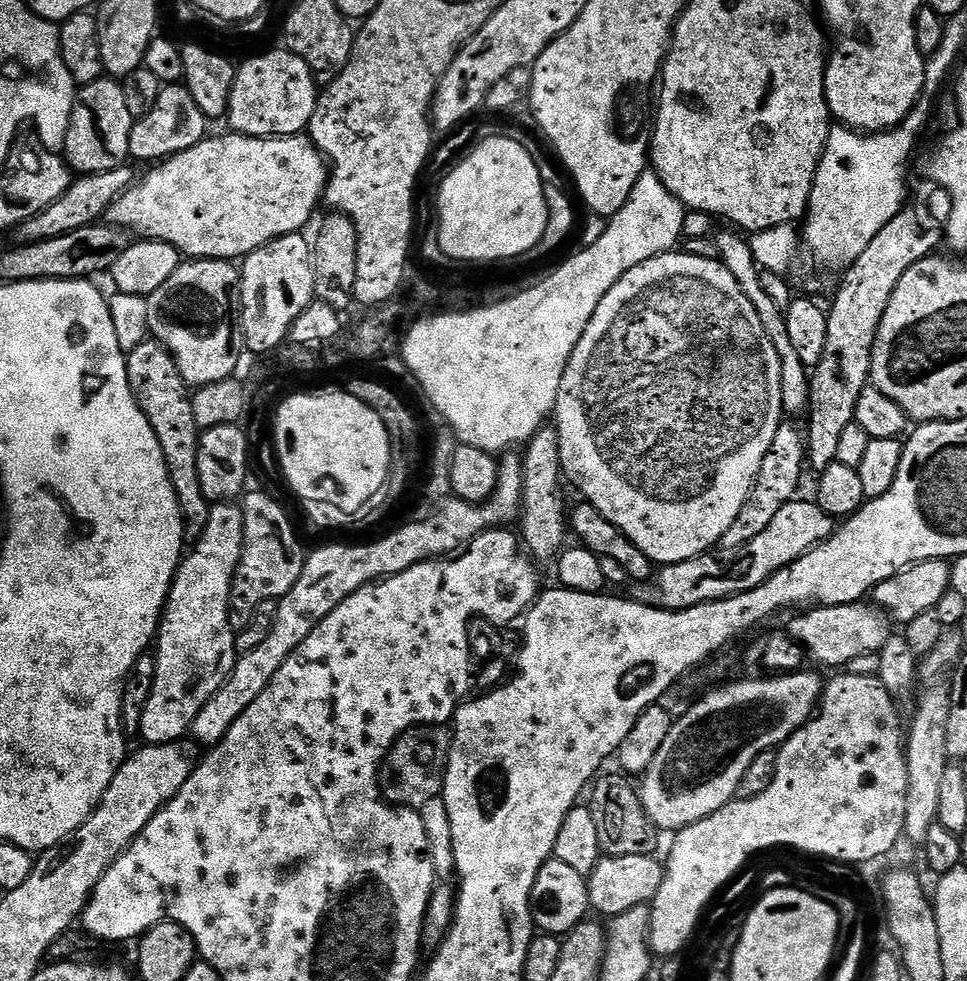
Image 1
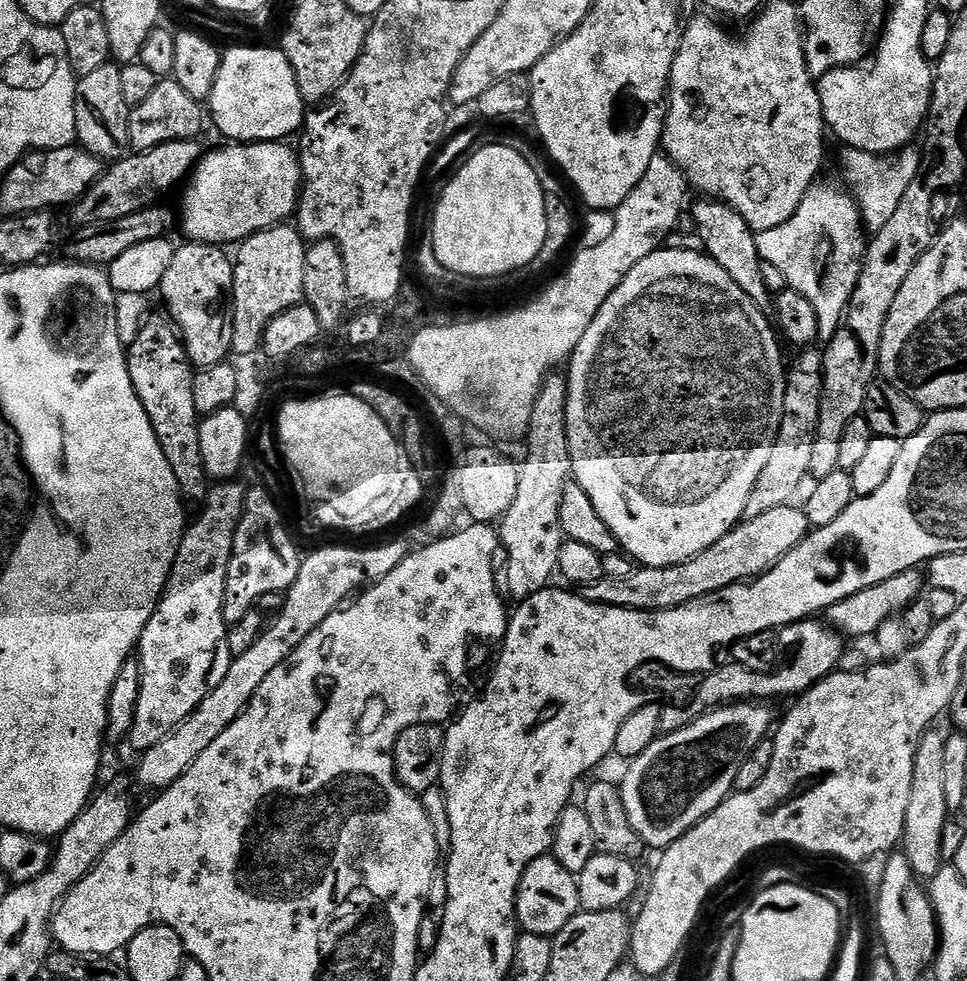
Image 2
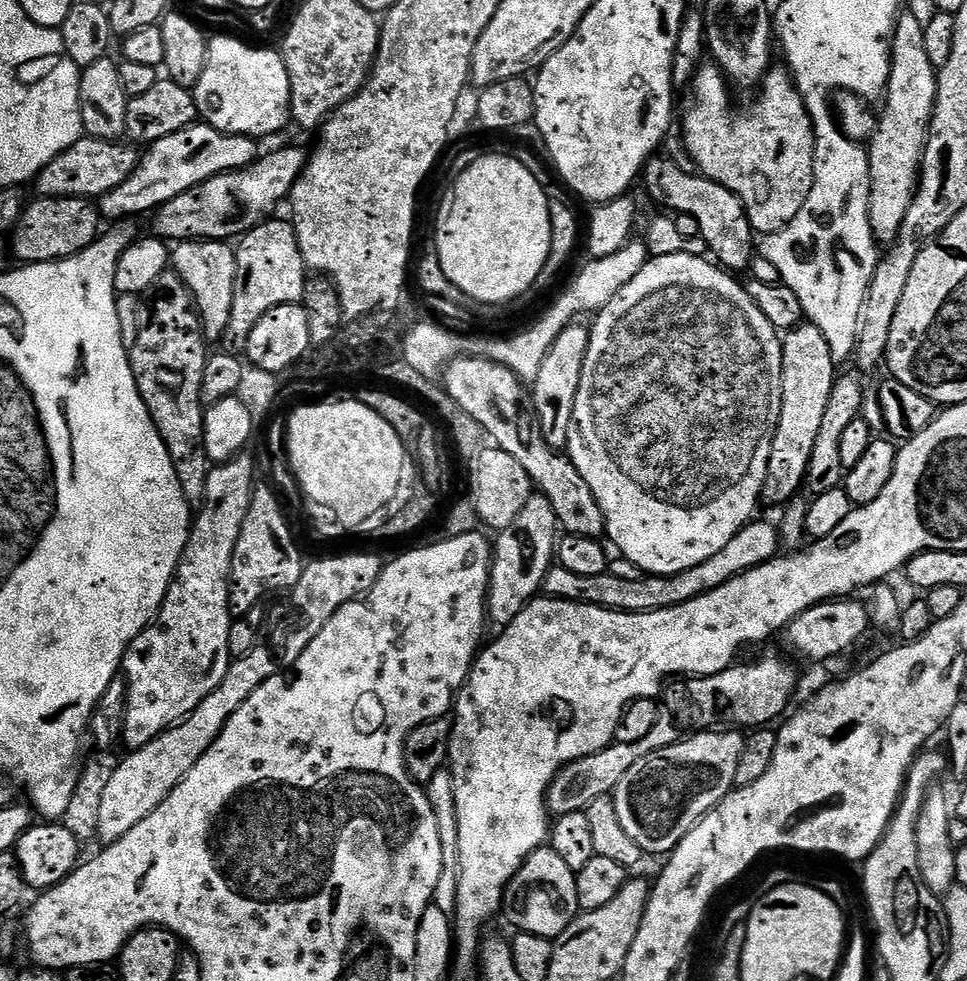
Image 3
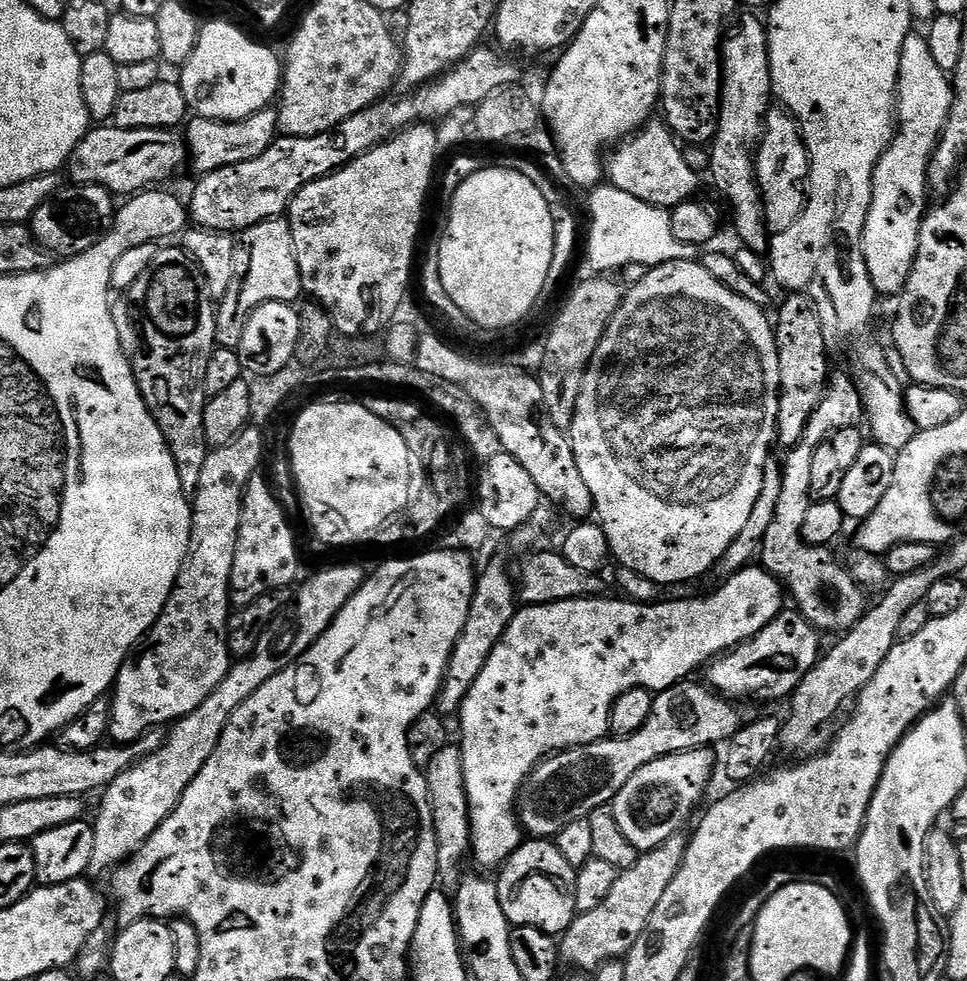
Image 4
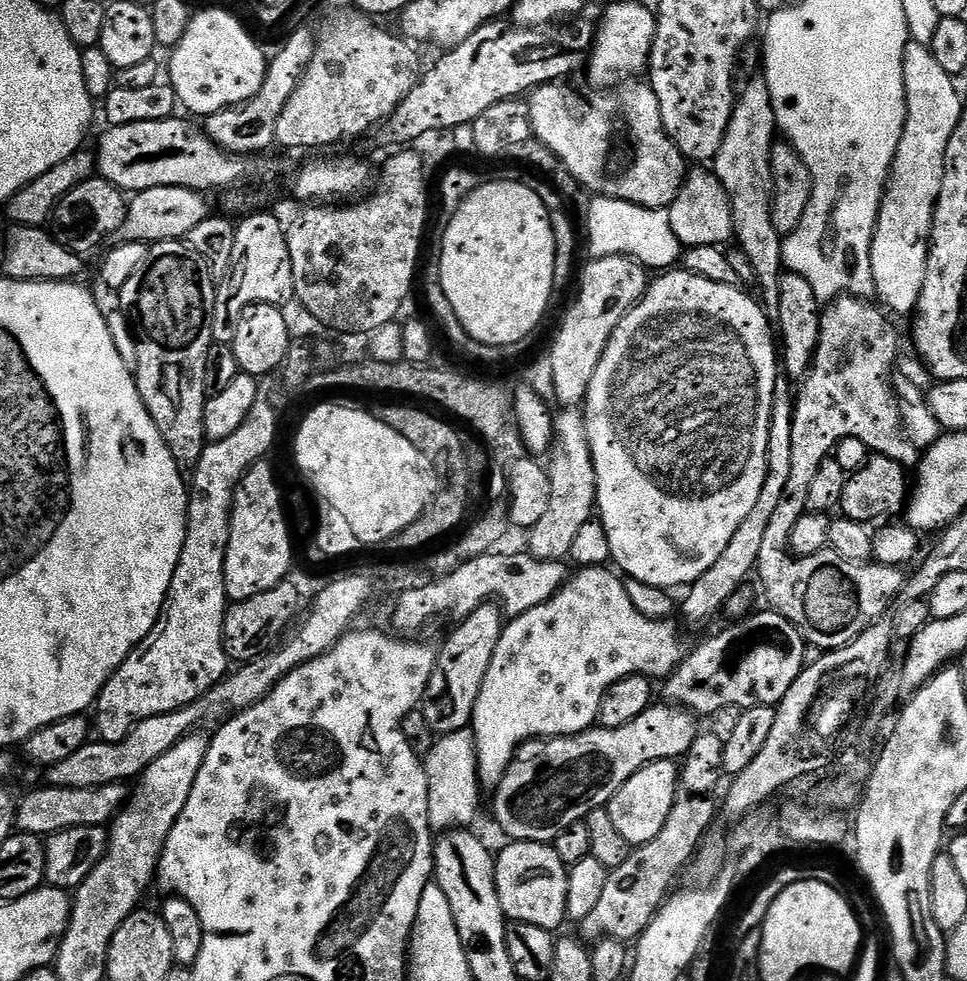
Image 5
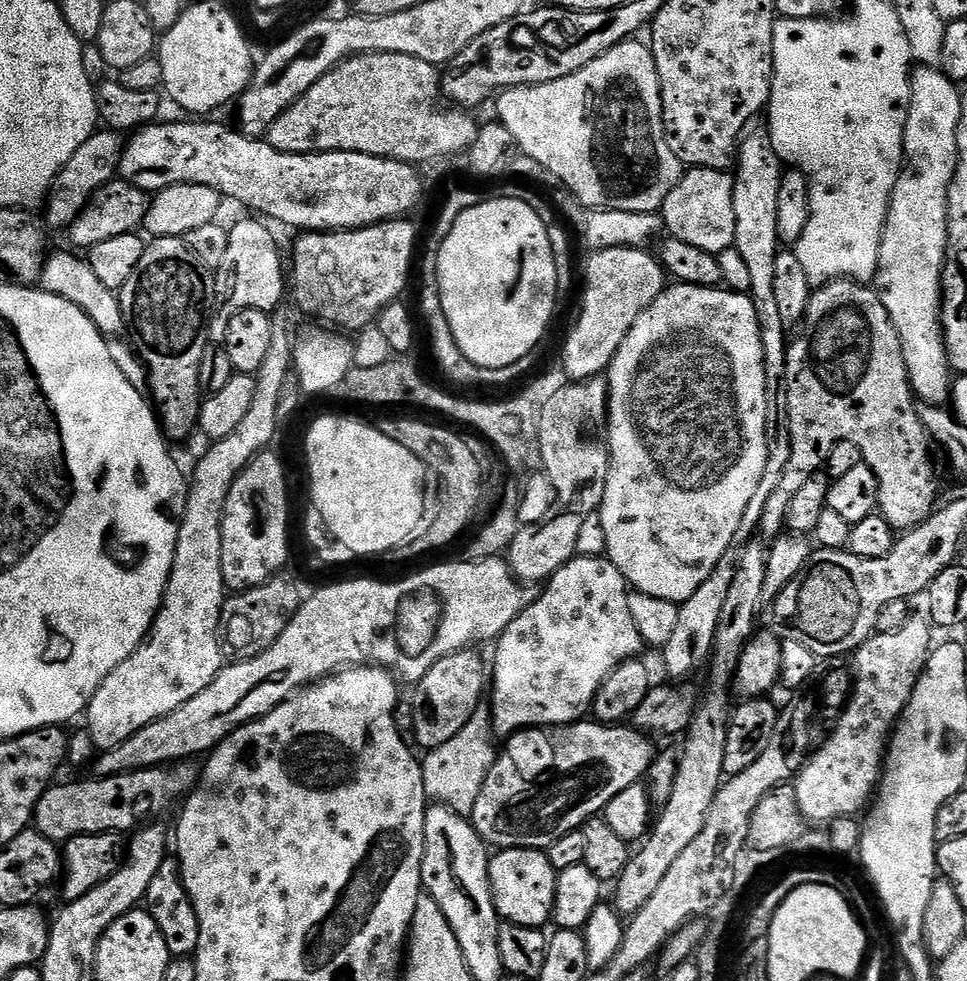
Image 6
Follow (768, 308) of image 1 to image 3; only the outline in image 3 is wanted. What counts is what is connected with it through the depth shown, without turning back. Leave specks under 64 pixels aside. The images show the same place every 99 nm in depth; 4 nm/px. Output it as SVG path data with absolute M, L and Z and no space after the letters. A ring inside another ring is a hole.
M653 158L648 161L642 173L642 184L652 191L654 199L661 200L668 208L673 208L668 210L696 219L700 227L699 237L708 243L708 251L719 267L732 274L740 274L743 268L745 271L751 265L754 255L754 233L739 198L721 184L715 184L699 174L691 176L690 173L683 172L674 161L660 159Z

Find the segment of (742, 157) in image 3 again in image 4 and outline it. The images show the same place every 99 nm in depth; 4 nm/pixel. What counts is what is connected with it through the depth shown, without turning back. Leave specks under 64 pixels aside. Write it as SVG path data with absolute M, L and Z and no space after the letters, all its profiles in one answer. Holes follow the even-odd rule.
M769 111L768 127L756 154L756 181L760 184L760 194L764 197L764 220L769 233L785 232L804 214L806 184L810 171L808 148L804 144L802 128L787 111Z

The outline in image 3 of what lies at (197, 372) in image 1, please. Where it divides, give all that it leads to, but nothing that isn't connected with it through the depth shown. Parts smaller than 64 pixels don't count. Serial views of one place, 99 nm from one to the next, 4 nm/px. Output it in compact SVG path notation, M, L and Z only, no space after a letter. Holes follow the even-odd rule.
M185 240L177 243L170 252L170 264L192 292L196 310L200 313L200 326L208 342L223 341L226 322L234 302L236 285L236 249L222 240Z

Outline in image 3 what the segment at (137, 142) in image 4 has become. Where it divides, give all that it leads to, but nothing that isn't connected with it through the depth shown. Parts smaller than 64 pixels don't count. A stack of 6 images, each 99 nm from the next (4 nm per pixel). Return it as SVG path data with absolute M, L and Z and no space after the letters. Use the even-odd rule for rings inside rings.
M85 135L70 150L58 154L50 166L46 166L38 173L34 181L37 197L49 196L50 198L82 198L95 201L105 196L114 186L122 186L126 178L136 168L138 152L135 147L115 140L95 140L92 136Z

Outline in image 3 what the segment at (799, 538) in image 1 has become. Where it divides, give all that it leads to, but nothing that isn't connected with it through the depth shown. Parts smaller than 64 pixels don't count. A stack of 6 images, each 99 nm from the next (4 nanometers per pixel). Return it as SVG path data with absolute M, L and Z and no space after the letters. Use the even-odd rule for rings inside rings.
M753 519L744 525L714 558L706 558L706 562L698 562L698 566L690 566L690 570L682 570L673 576L650 576L645 575L643 579L626 582L624 578L614 578L609 571L602 574L586 574L579 576L573 574L568 568L553 566L549 568L544 587L542 589L545 597L553 600L565 600L575 604L593 604L599 608L613 608L615 612L653 612L654 610L666 610L674 606L682 606L682 602L690 602L734 577L751 568L757 568L767 562L774 560L778 555L778 549L782 541L778 535L775 523L768 520Z

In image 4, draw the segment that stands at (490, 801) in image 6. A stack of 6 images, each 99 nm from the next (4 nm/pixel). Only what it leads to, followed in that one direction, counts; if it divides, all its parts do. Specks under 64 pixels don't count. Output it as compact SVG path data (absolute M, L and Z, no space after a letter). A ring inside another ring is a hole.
M696 678L680 680L674 686L655 693L652 697L650 718L646 718L646 726L629 736L605 738L577 748L568 748L557 752L540 761L535 770L529 774L516 798L515 810L523 831L532 838L554 838L570 822L578 822L587 818L591 812L611 805L612 799L646 766L646 762L654 762L663 756L678 754L695 748L712 748L716 744L723 745L731 740L734 734L746 723L746 716L740 713L741 705L737 701L721 696L715 688L709 688L707 683L696 681Z

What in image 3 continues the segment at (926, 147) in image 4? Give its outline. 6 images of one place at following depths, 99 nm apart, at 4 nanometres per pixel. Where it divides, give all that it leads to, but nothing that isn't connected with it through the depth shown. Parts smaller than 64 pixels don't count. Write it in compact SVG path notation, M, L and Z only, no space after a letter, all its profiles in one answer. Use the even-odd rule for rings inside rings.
M908 14L901 15L896 25L896 39L892 41L892 69L883 101L884 113L872 132L872 141L866 144L870 162L868 221L873 236L884 246L895 240L902 218L906 218L906 210L910 210L910 202L916 193L916 181L936 101L937 75L930 58L926 58L922 20Z

